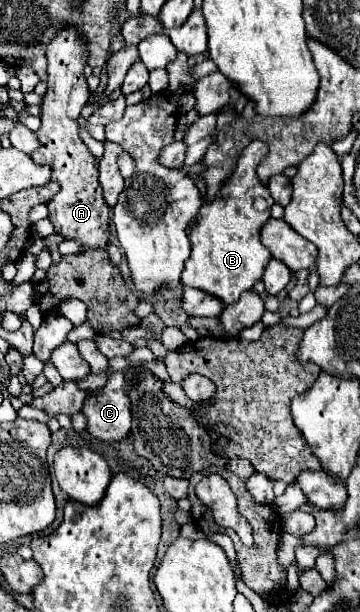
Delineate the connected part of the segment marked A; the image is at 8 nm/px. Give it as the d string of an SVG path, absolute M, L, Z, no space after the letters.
M74 29L62 31L48 45L48 91L42 99L42 127L36 131L40 147L30 155L34 163L48 165L52 169L52 179L60 183L60 191L52 201L48 201L48 219L56 227L56 233L64 239L72 239L84 245L84 249L106 249L110 243L110 207L102 199L102 187L98 181L98 161L88 151L88 147L78 137L78 117L86 101L90 99L90 91L84 79L86 67L86 45L78 39Z

